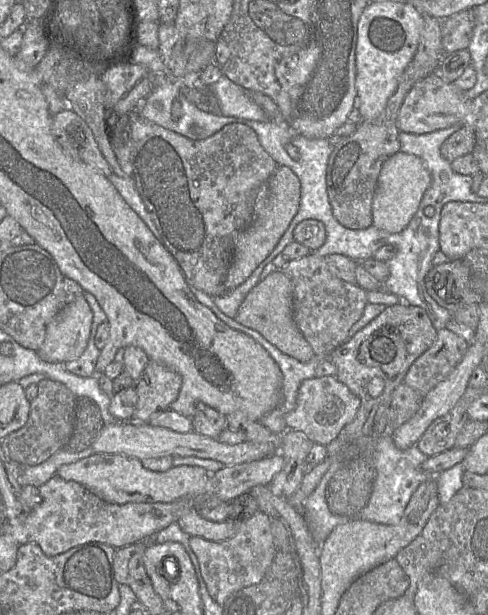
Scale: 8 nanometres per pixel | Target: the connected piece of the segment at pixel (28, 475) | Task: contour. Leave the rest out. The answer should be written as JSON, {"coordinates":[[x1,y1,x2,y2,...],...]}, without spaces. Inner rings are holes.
{"coordinates":[[91,447,80,452,72,452,62,448,40,465,23,467,18,481,21,486,32,485,39,488,55,476,61,466,77,462,93,454,95,452]]}

